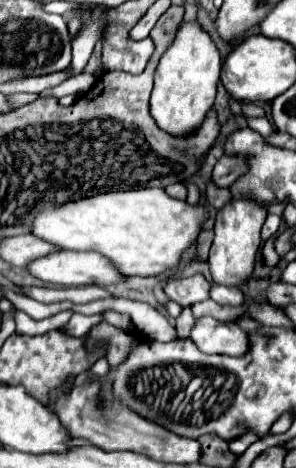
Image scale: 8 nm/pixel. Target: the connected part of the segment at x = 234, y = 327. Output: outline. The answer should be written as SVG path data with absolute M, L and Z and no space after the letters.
M202 316L194 322L188 336L204 354L228 354L242 356L248 350L246 332L234 322L220 322L210 316Z

